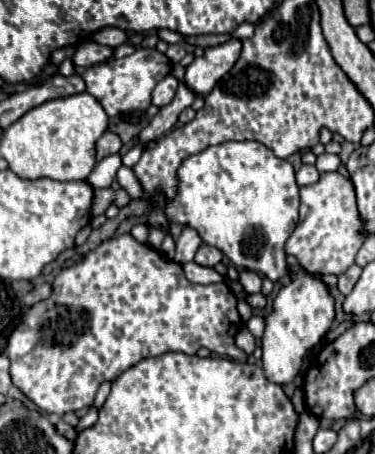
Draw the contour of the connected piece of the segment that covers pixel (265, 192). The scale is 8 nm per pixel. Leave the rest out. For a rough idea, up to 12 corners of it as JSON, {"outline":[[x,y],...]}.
{"outline":[[257,141],[191,155],[165,213],[273,283],[299,219]]}

